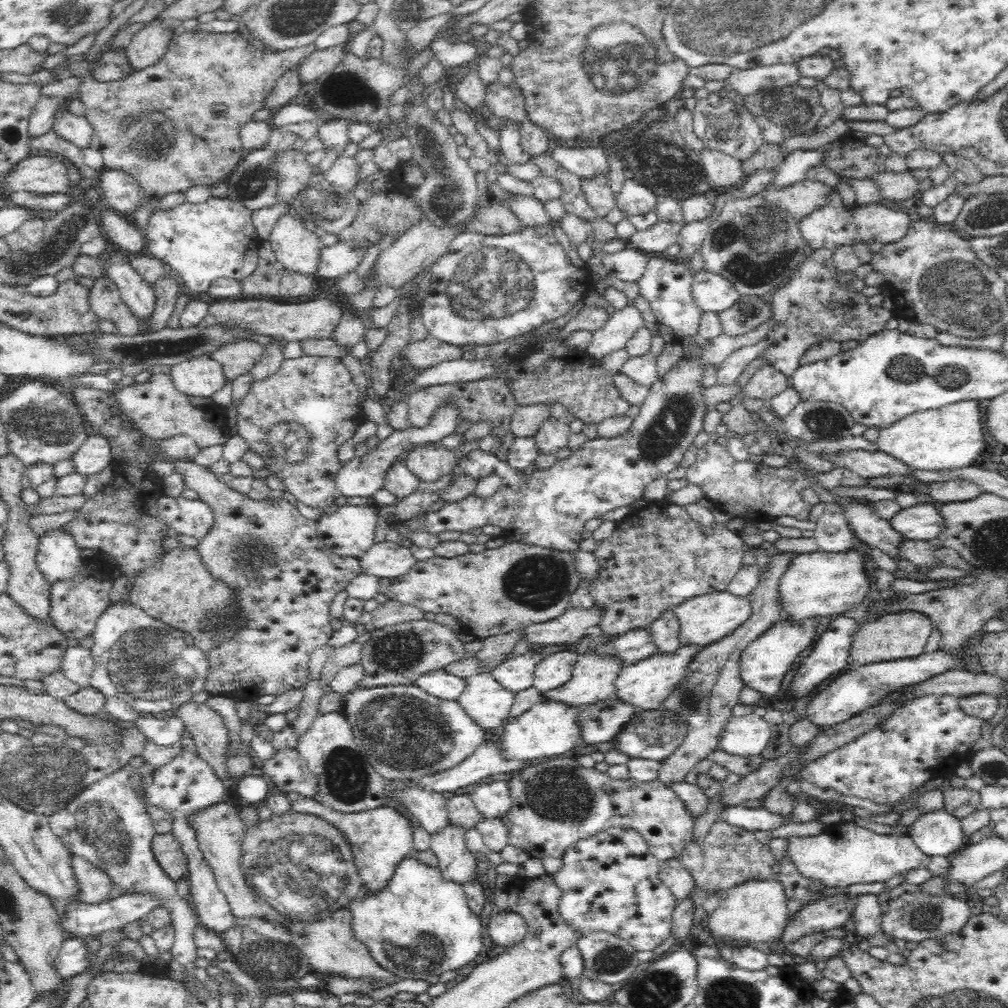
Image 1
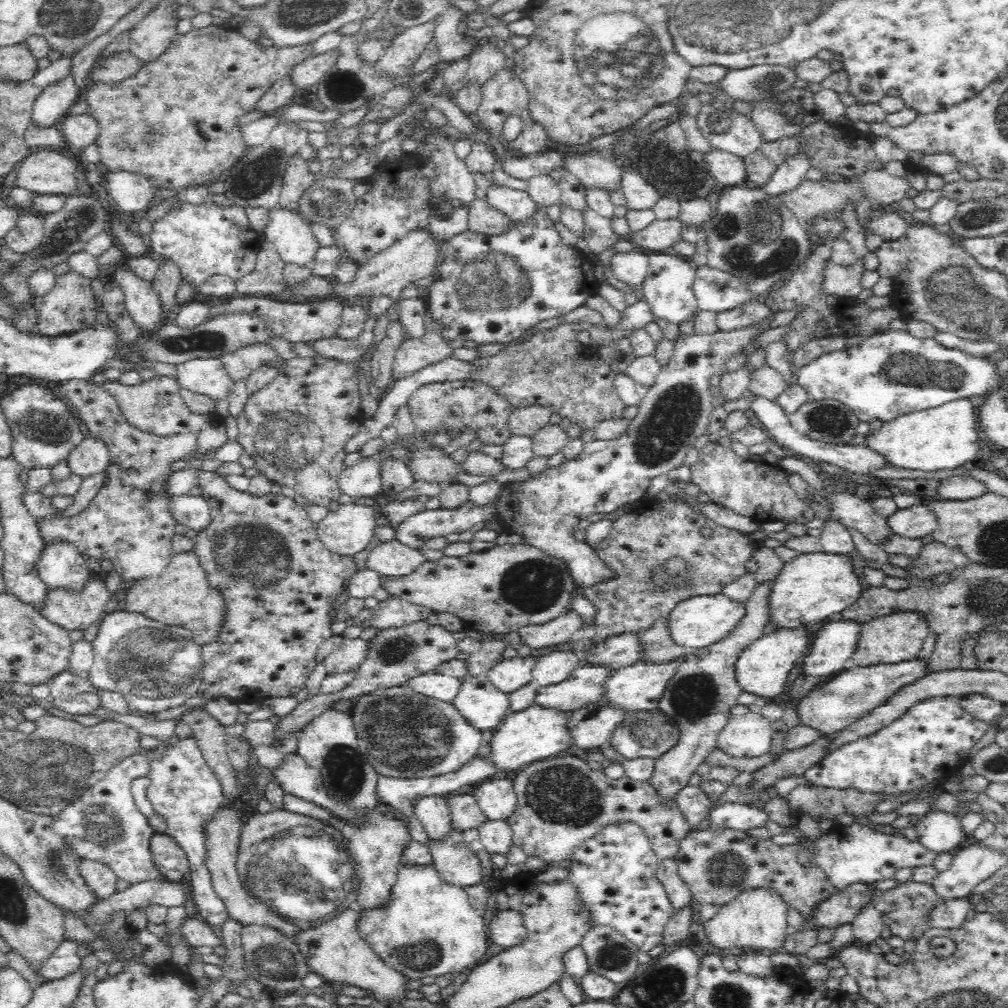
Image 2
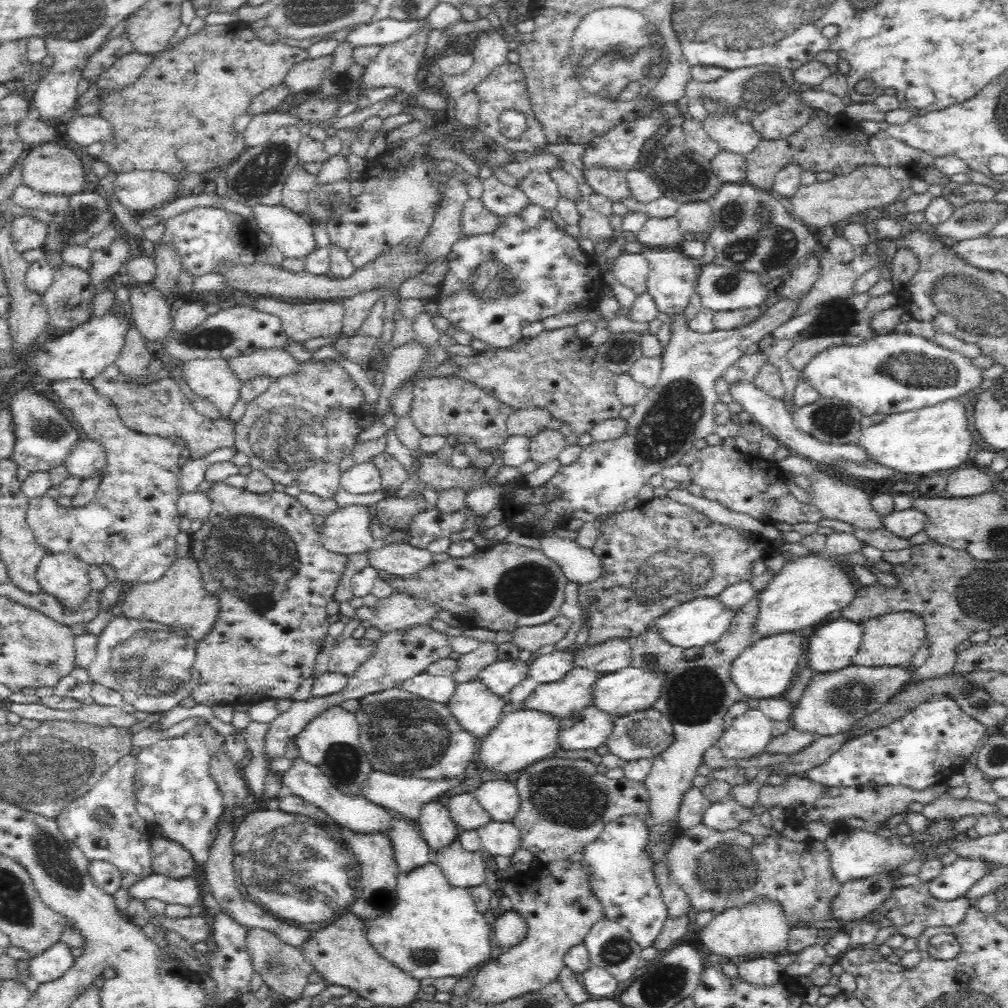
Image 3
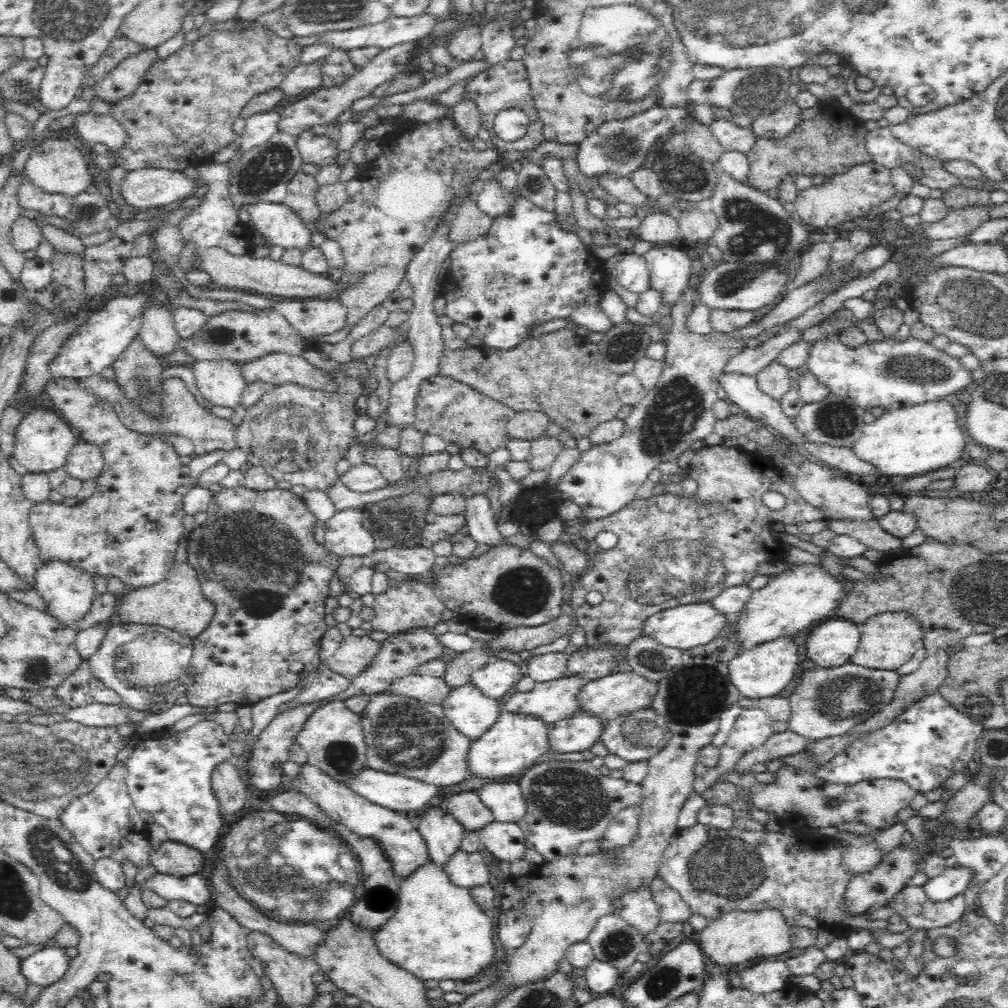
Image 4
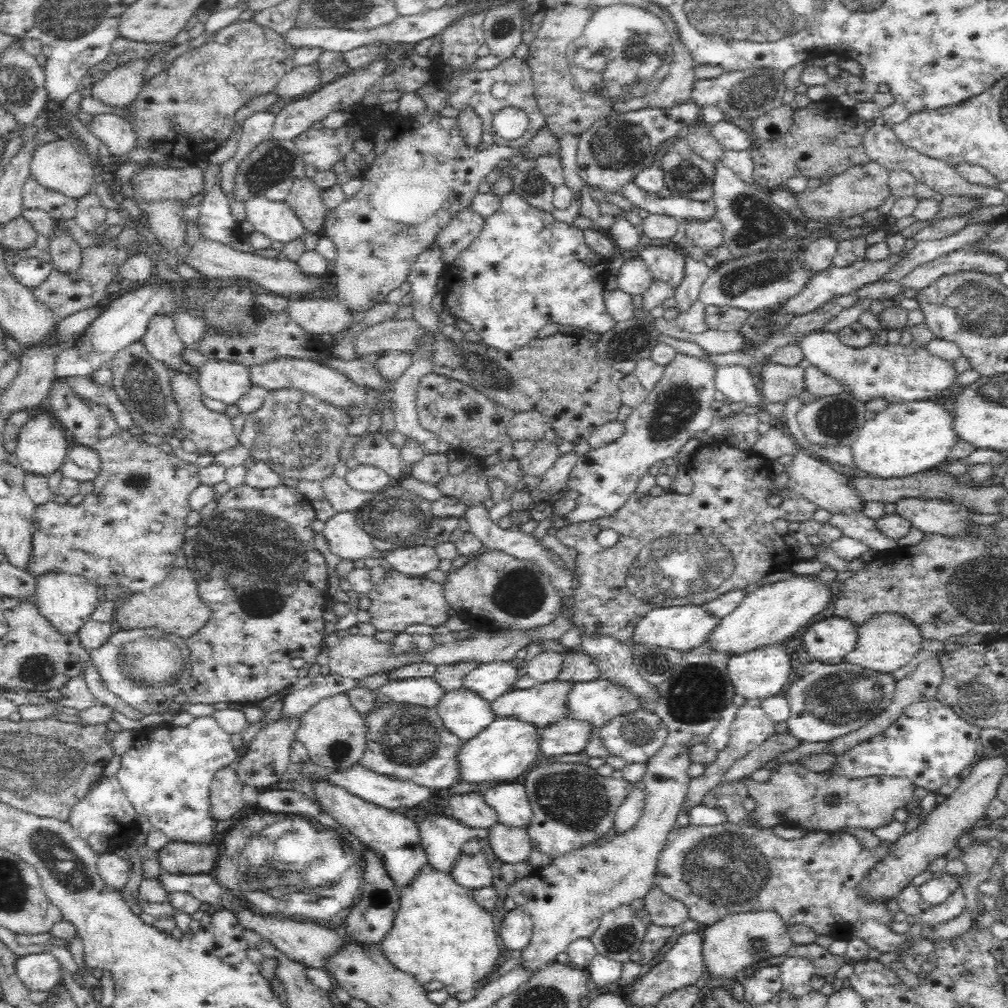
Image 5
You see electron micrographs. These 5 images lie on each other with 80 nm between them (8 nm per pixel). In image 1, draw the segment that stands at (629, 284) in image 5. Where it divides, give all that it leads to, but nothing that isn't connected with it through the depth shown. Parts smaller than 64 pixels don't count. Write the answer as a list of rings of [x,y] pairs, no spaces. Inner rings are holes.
[[[626,247],[614,254],[604,254],[602,264],[611,277],[622,282],[638,282],[646,271],[649,256],[633,247]]]

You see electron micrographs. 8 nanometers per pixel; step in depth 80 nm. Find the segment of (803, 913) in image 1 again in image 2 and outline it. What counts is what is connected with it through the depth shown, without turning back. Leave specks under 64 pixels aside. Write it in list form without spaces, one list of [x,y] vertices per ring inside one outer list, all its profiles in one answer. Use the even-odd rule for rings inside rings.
[[[854,883],[847,885],[846,888],[840,890],[840,894],[835,892],[829,896],[820,907],[814,912],[812,922],[813,928],[838,928],[846,923],[851,923],[856,916],[872,900],[872,890],[870,886],[864,883]]]

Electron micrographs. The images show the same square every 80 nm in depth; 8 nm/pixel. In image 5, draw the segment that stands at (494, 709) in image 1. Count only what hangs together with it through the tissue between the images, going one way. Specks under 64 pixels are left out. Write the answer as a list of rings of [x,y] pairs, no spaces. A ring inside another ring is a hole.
[[[464,686],[445,693],[438,700],[438,704],[434,706],[434,711],[438,713],[439,719],[442,720],[443,727],[448,732],[452,732],[455,736],[458,736],[458,739],[462,741],[468,741],[478,736],[496,718],[492,707],[490,707],[490,703]]]

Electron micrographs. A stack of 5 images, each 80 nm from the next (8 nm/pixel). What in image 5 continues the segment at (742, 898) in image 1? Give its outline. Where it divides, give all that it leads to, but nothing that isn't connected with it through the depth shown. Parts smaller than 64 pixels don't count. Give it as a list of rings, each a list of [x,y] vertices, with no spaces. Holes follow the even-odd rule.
[[[774,911],[743,912],[726,915],[721,921],[701,929],[704,964],[714,976],[734,980],[734,972],[772,956],[782,956],[793,945],[789,925]]]

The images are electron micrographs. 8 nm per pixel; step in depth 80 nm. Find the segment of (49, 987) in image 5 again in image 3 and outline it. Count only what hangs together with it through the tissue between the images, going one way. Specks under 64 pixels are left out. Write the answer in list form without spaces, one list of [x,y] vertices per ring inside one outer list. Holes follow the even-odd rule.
[[[58,941],[42,954],[29,959],[29,972],[39,984],[52,982],[60,978],[74,964],[75,957],[72,955],[71,948]]]

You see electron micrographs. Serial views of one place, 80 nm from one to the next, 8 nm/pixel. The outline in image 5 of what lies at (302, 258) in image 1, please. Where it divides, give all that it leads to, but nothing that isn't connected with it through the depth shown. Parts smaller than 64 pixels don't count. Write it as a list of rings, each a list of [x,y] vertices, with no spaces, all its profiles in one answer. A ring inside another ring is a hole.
[[[250,196],[245,200],[245,219],[273,242],[304,240],[308,235],[304,225],[285,202],[270,200],[265,196]]]

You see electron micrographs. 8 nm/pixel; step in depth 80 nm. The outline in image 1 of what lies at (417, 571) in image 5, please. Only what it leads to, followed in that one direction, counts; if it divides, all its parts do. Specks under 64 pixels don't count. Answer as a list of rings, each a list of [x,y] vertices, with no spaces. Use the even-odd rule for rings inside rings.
[[[387,540],[374,543],[359,558],[362,573],[387,579],[404,576],[416,562],[410,549]]]

